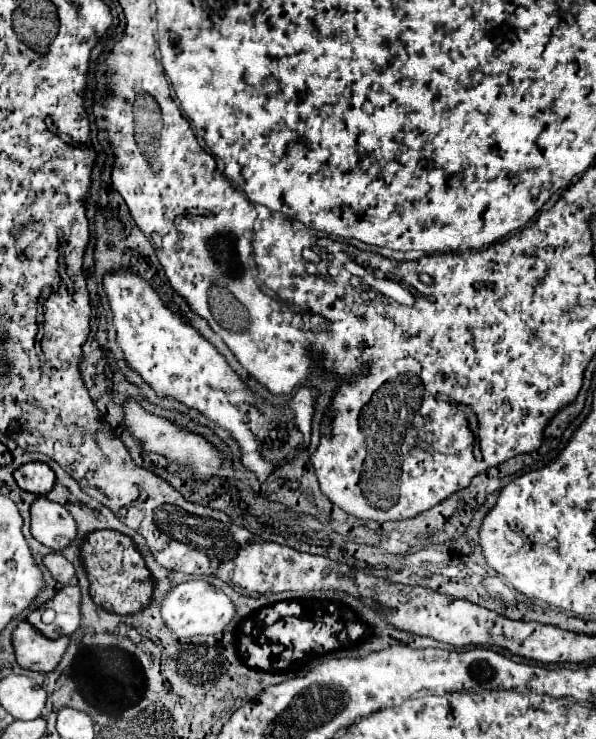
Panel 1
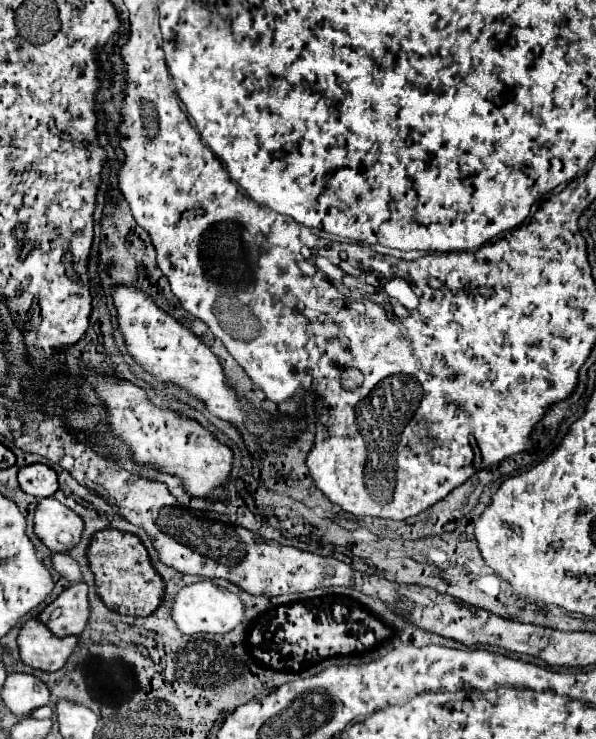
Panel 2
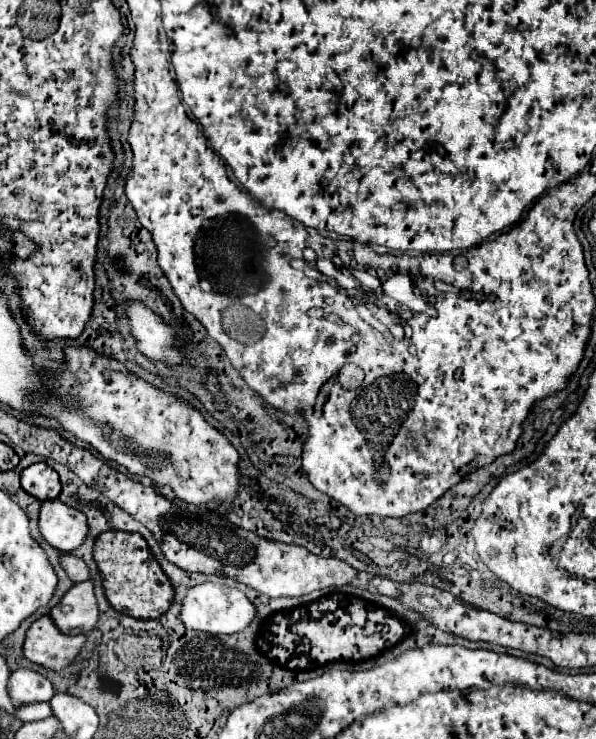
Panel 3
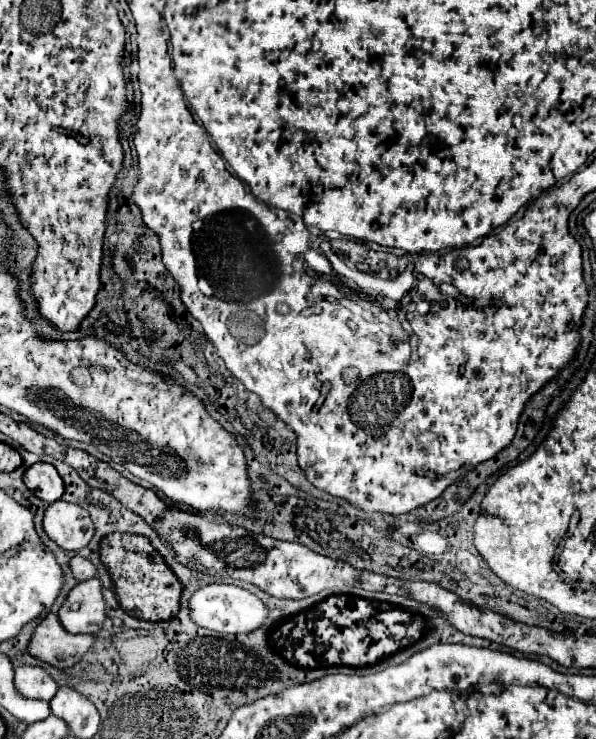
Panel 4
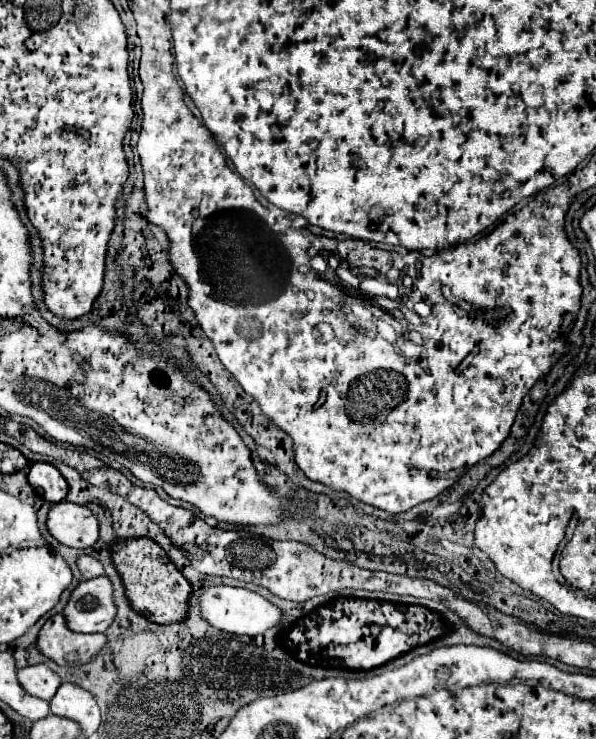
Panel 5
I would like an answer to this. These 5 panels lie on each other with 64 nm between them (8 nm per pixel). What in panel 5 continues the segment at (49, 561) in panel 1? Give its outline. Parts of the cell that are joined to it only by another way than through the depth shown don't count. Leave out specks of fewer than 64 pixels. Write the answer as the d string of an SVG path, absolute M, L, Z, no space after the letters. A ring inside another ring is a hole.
M82 554L82 556L78 558L78 568L80 568L80 572L82 572L82 576L84 576L86 580L104 574L104 566L102 566L96 558L92 558L92 556L88 556L88 554Z

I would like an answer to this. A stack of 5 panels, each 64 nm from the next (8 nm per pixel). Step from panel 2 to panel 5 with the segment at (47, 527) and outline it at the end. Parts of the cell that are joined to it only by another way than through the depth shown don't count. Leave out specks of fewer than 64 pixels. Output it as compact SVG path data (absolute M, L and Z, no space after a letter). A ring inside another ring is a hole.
M62 500L48 514L48 530L60 544L84 550L98 542L100 522L86 506Z

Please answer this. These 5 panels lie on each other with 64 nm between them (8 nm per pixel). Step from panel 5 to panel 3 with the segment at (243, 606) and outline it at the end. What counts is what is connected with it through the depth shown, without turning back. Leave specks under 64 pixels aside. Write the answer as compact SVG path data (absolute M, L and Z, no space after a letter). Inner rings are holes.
M204 582L188 590L182 600L182 622L192 630L204 630L210 634L234 634L242 632L246 626L252 624L258 610L254 602L238 588L230 588L224 584Z

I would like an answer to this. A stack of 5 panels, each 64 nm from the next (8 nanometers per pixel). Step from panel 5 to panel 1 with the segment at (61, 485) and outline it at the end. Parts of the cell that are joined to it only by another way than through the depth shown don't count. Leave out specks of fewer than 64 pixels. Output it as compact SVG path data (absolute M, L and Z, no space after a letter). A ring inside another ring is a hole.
M30 462L30 464L22 464L16 472L14 478L18 482L18 486L26 492L32 492L36 496L44 496L54 488L54 472L50 470L48 464L44 462Z

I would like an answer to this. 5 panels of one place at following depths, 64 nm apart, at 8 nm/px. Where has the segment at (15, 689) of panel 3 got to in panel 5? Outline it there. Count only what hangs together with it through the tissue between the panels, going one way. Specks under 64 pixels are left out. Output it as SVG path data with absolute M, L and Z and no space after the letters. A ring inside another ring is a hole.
M34 664L18 670L18 680L28 694L42 700L50 700L62 684L60 676L46 664Z

